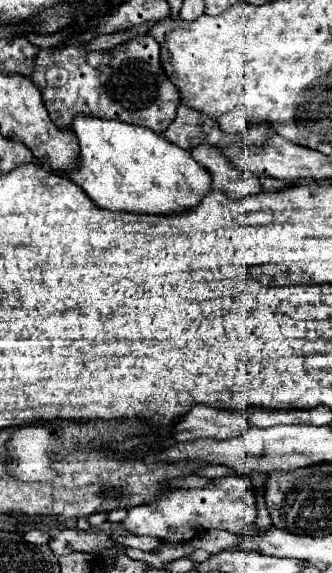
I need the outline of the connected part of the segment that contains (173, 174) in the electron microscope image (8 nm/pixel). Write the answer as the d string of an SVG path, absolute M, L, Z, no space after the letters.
M76 115L72 121L72 131L78 137L78 165L70 171L54 171L58 175L66 175L70 181L78 183L84 193L102 209L118 211L130 209L132 213L170 213L170 209L186 209L186 205L194 205L206 189L210 189L210 173L194 161L190 151L166 141L162 135L146 129L142 125L128 125L114 119L100 119L92 115Z

